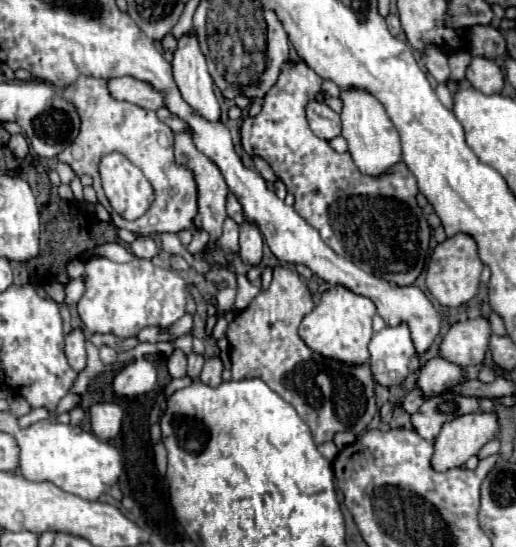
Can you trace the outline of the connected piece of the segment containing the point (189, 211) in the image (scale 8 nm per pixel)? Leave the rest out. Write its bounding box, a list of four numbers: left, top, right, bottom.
[58,76,198,236]

